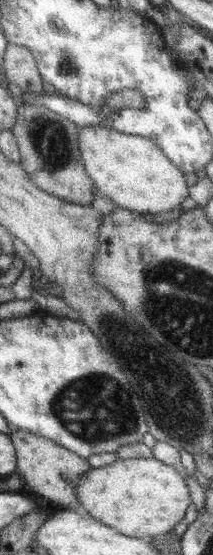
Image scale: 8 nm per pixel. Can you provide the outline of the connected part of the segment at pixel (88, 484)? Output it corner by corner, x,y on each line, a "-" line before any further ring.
117,459
105,467
91,468
77,480
81,511
129,537
156,539
179,523
191,505
183,477
157,459

